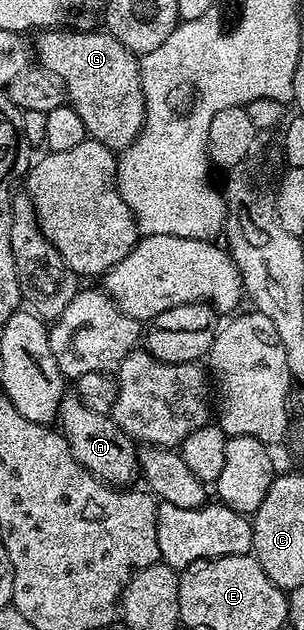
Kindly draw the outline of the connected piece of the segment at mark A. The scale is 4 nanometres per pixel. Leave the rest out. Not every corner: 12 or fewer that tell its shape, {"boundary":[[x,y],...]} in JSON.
{"boundary":[[75,392],[60,400],[58,429],[99,481],[128,487],[140,459],[109,414]]}

